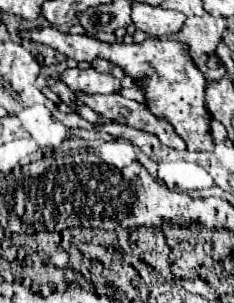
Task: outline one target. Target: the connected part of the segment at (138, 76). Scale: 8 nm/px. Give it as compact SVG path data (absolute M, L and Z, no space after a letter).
M44 27L44 29L32 29L20 33L24 39L32 39L38 43L44 43L66 57L74 61L88 61L92 63L94 59L108 59L110 63L118 65L132 81L136 87L144 93L146 97L146 107L156 115L174 127L174 131L184 139L188 151L212 151L214 141L210 135L210 111L206 107L206 79L202 71L194 65L186 43L182 41L170 41L170 39L144 39L142 43L104 43L86 35L70 35L70 33L60 33L58 29Z

